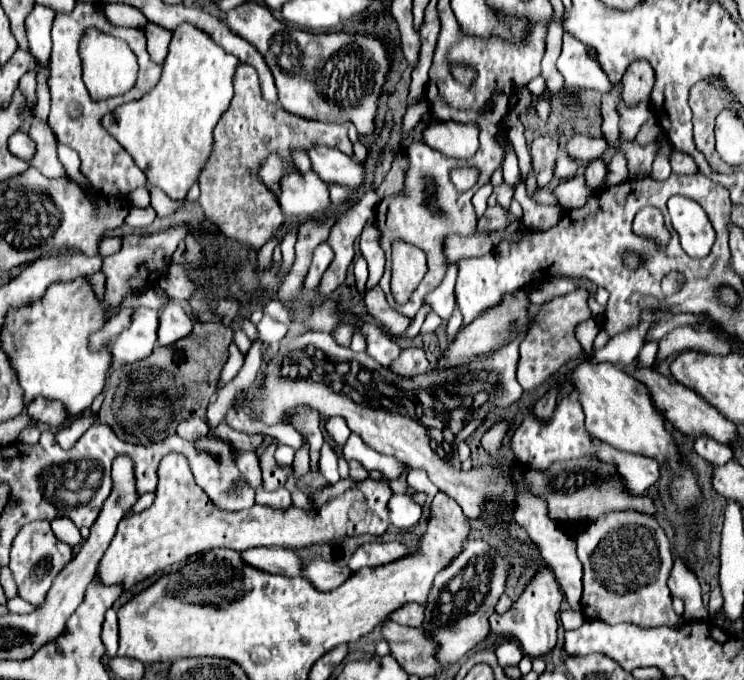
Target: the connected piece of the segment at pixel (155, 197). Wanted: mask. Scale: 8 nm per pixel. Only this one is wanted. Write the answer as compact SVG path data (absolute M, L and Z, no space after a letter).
M148 184L146 188L148 188L150 194L152 194L152 208L156 210L156 216L158 216L158 218L166 218L166 216L174 214L174 212L180 208L182 202L178 202L178 200L170 200L162 190L154 188L152 184Z

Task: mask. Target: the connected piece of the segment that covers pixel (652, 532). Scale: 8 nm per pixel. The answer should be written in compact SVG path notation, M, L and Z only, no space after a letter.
M636 510L608 512L600 516L596 522L580 528L576 544L578 544L578 558L584 566L582 606L586 618L608 620L610 624L634 622L640 626L670 626L670 628L676 628L680 624L680 616L674 614L672 610L672 596L666 586L668 574L672 570L670 540L654 516Z

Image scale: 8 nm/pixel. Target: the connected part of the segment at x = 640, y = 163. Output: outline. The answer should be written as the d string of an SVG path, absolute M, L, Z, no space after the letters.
M622 142L620 150L624 150L628 160L628 170L632 178L640 178L642 174L650 176L652 162L656 158L656 146L640 146L638 142Z

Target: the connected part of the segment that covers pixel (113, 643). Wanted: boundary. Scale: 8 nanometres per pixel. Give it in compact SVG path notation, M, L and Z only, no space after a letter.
M110 608L106 612L106 620L102 626L102 642L106 646L106 656L116 656L118 650L118 620L116 612Z

